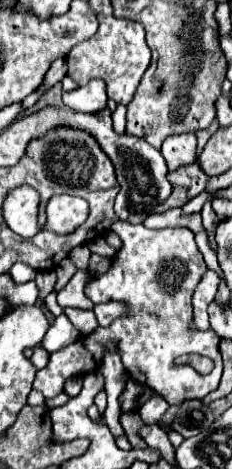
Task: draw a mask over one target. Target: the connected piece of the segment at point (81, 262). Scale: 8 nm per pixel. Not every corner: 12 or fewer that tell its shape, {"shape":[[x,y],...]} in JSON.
{"shape":[[87,245],[72,249],[78,269],[88,269],[91,252]]}

